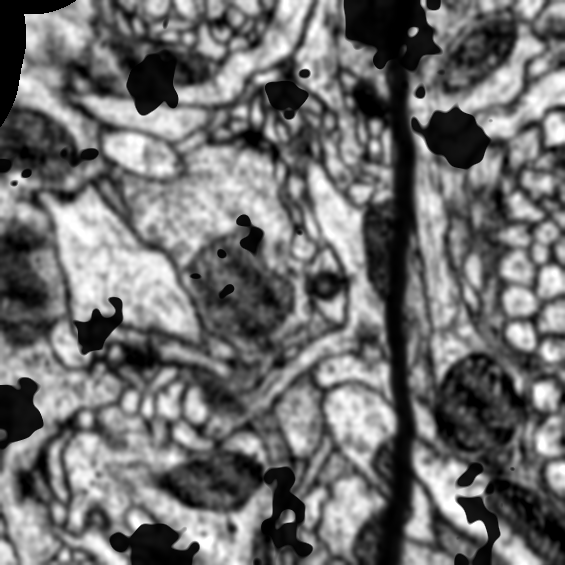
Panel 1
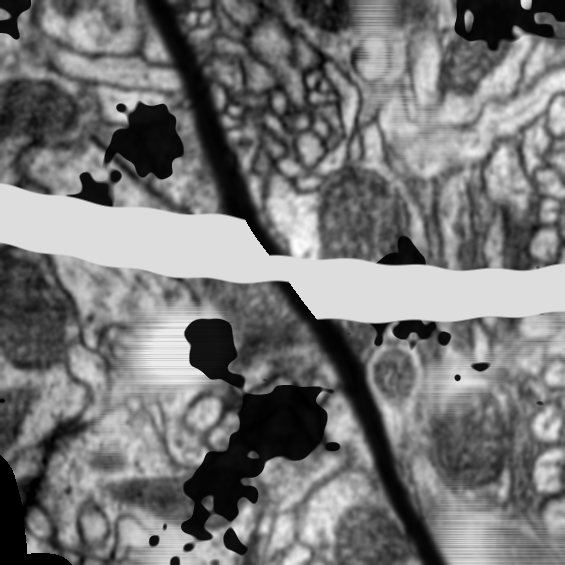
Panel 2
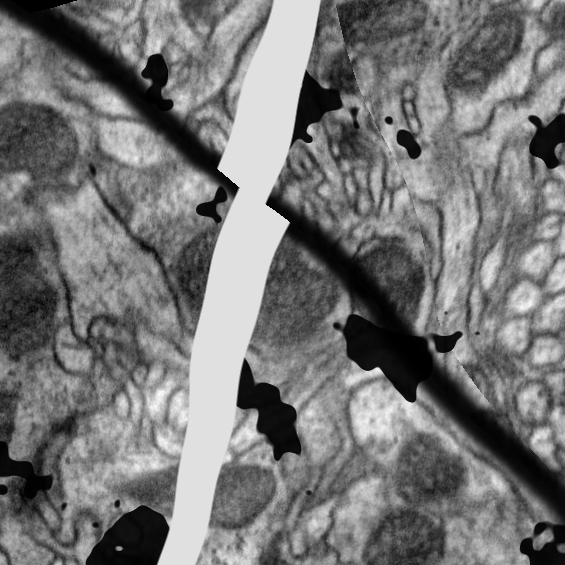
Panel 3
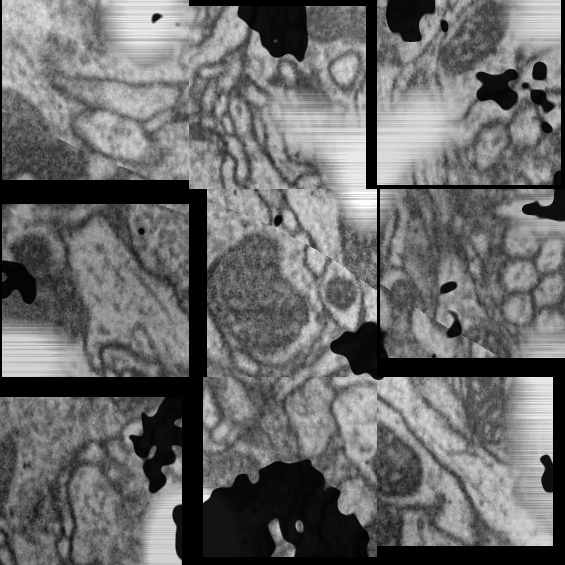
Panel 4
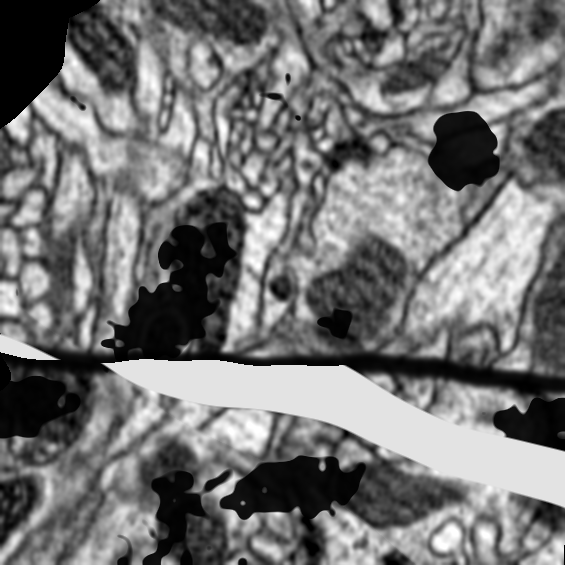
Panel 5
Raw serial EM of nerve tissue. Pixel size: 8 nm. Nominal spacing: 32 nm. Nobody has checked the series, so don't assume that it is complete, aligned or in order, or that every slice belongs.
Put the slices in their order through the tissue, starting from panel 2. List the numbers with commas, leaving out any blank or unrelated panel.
2, 5, 3, 1, 4

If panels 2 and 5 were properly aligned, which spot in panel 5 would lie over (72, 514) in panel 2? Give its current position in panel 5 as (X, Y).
(506, 522)

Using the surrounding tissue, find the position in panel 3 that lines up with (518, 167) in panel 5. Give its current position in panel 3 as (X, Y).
(81, 166)

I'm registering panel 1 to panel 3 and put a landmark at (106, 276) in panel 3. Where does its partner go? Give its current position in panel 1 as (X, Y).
(108, 275)

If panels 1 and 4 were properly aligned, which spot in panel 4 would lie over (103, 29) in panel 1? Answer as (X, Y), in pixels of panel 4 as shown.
(72, 8)

